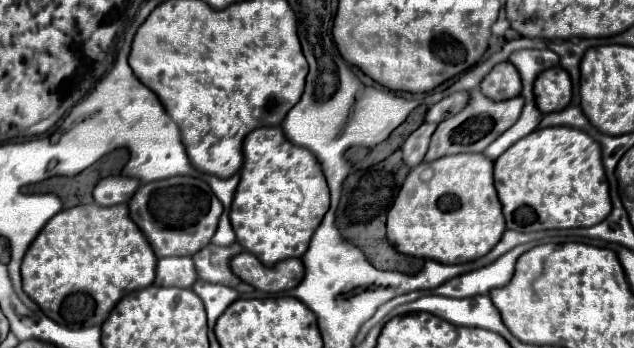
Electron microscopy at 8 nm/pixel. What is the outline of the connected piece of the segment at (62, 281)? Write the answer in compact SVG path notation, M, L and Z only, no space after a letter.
M87 204L61 210L47 222L47 226L39 232L39 236L29 246L23 258L21 276L25 294L31 300L35 300L51 320L67 328L85 328L85 326L101 326L107 320L109 312L125 294L151 286L155 280L155 268L157 268L157 256L149 246L145 234L139 230L139 226L131 222L127 204L111 208Z

